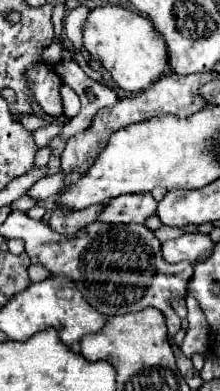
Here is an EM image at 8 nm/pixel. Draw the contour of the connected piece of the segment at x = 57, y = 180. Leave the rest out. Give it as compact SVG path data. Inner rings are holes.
M56 173L56 175L48 175L48 177L42 177L40 181L36 181L36 183L30 187L28 195L30 195L32 199L46 201L48 197L66 191L66 187L68 187L68 185L66 185L66 181L64 181L64 175L62 175L62 173Z

